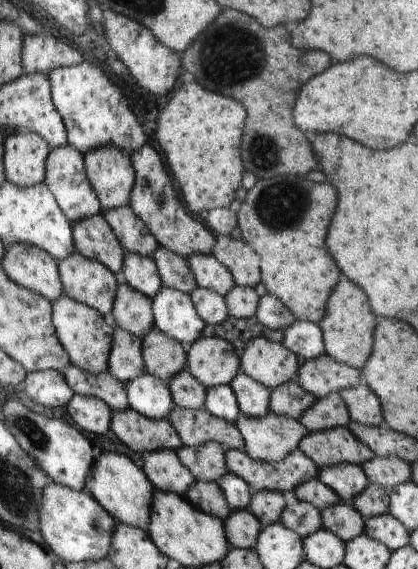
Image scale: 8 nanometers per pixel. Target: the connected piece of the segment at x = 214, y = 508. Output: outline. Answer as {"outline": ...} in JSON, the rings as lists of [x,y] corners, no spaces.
{"outline":[[[194,482],[194,486],[186,490],[186,500],[199,511],[210,514],[222,522],[232,514],[224,492],[214,482]]]}

